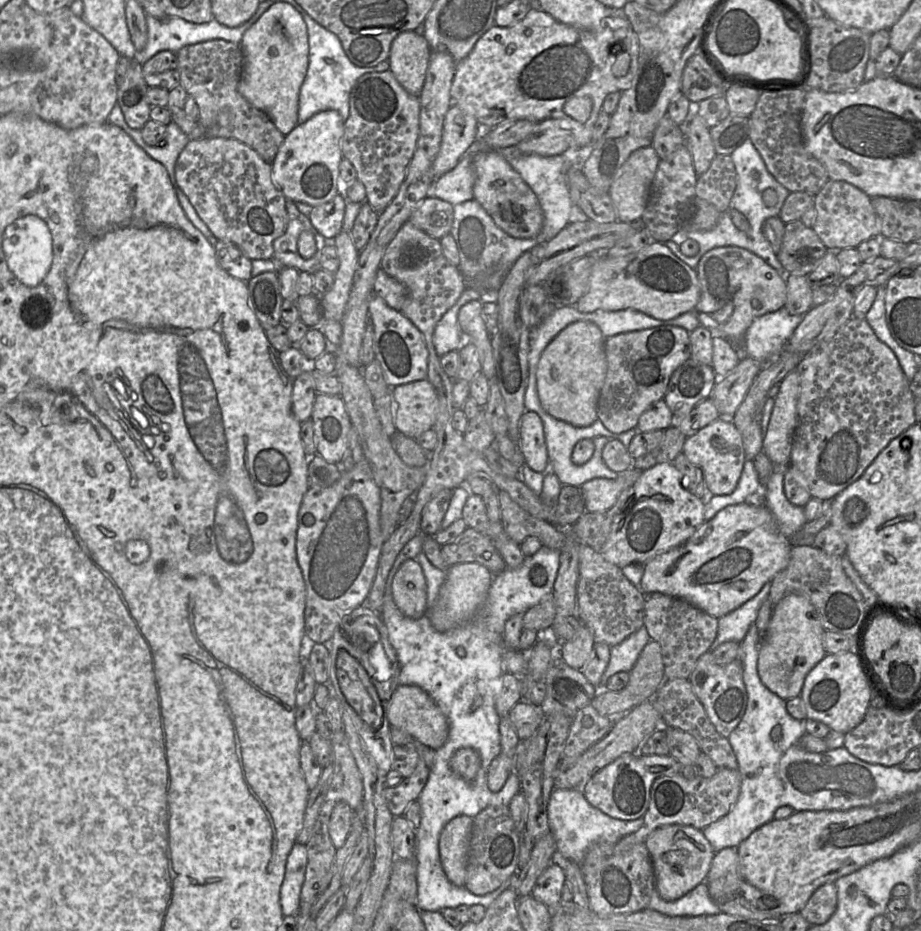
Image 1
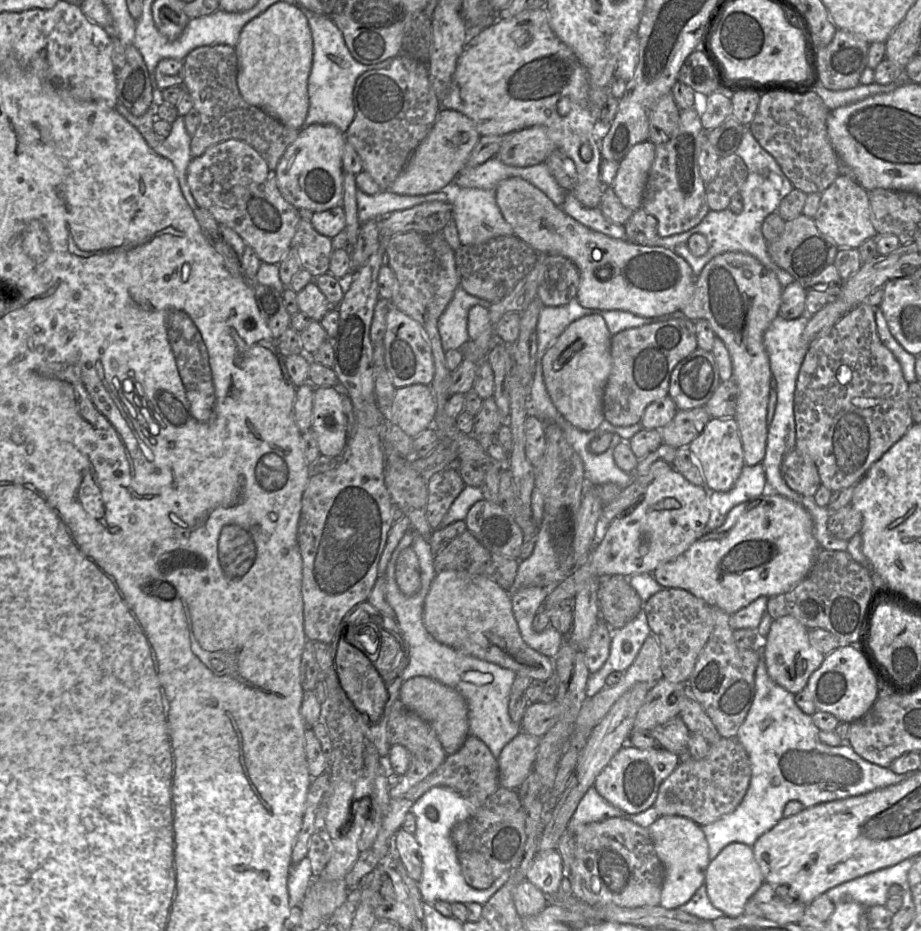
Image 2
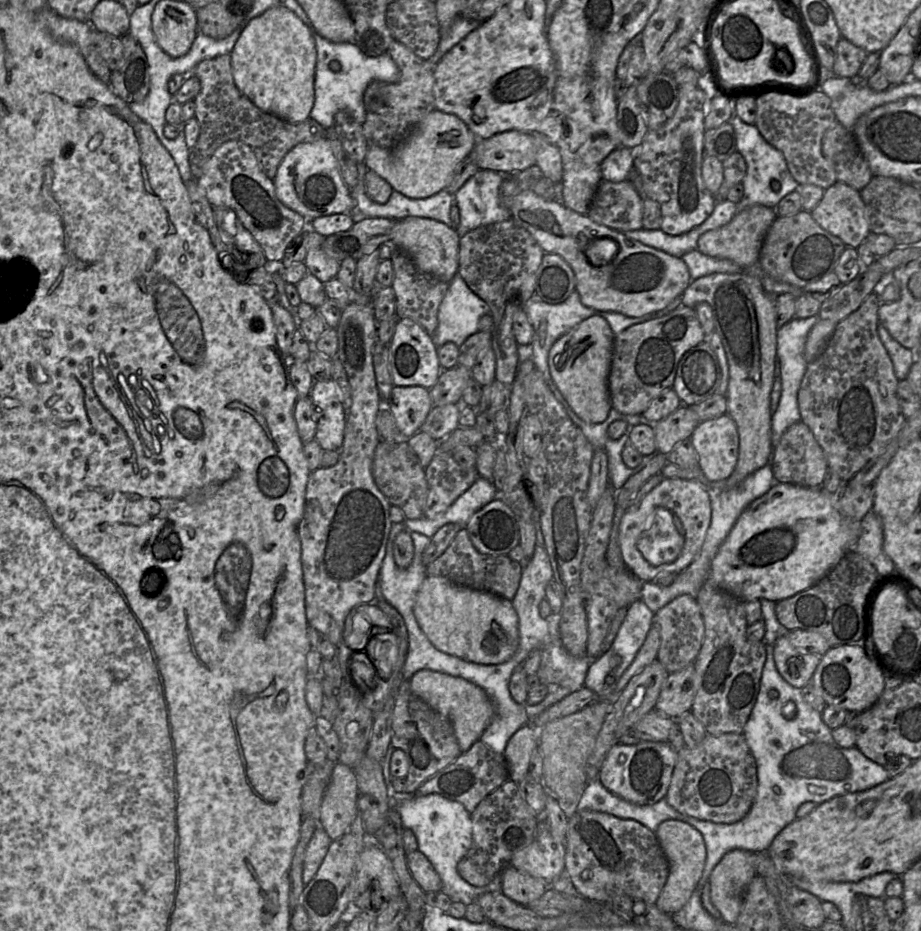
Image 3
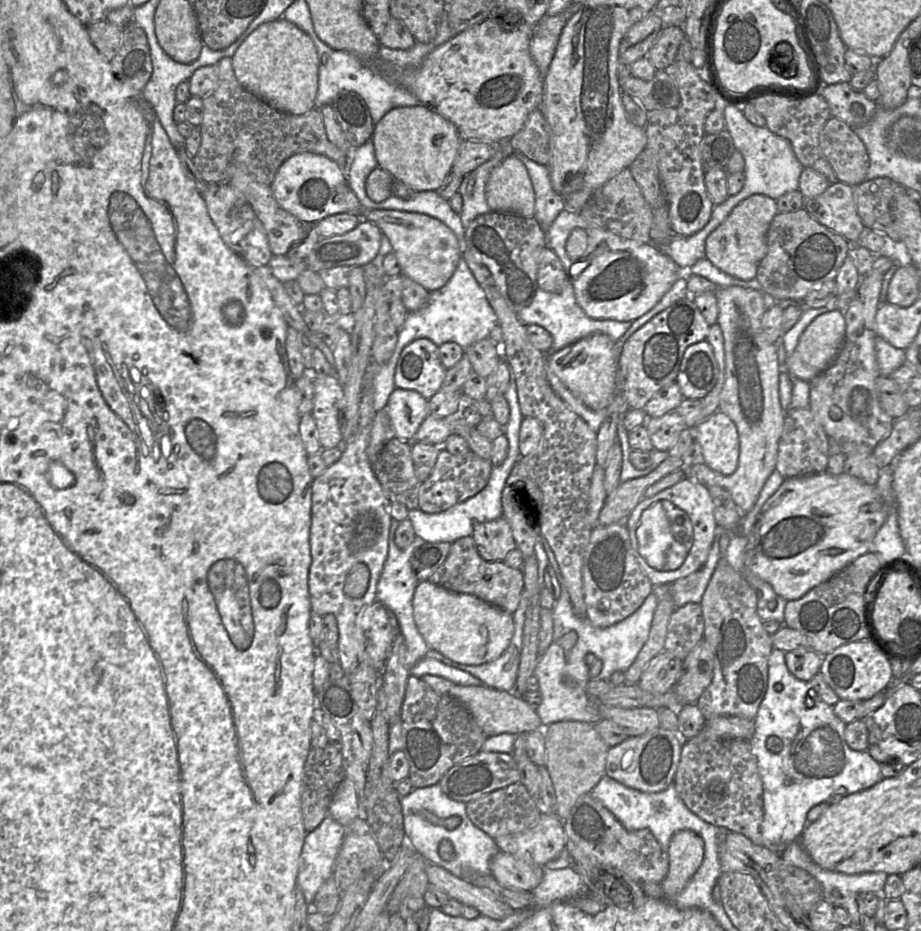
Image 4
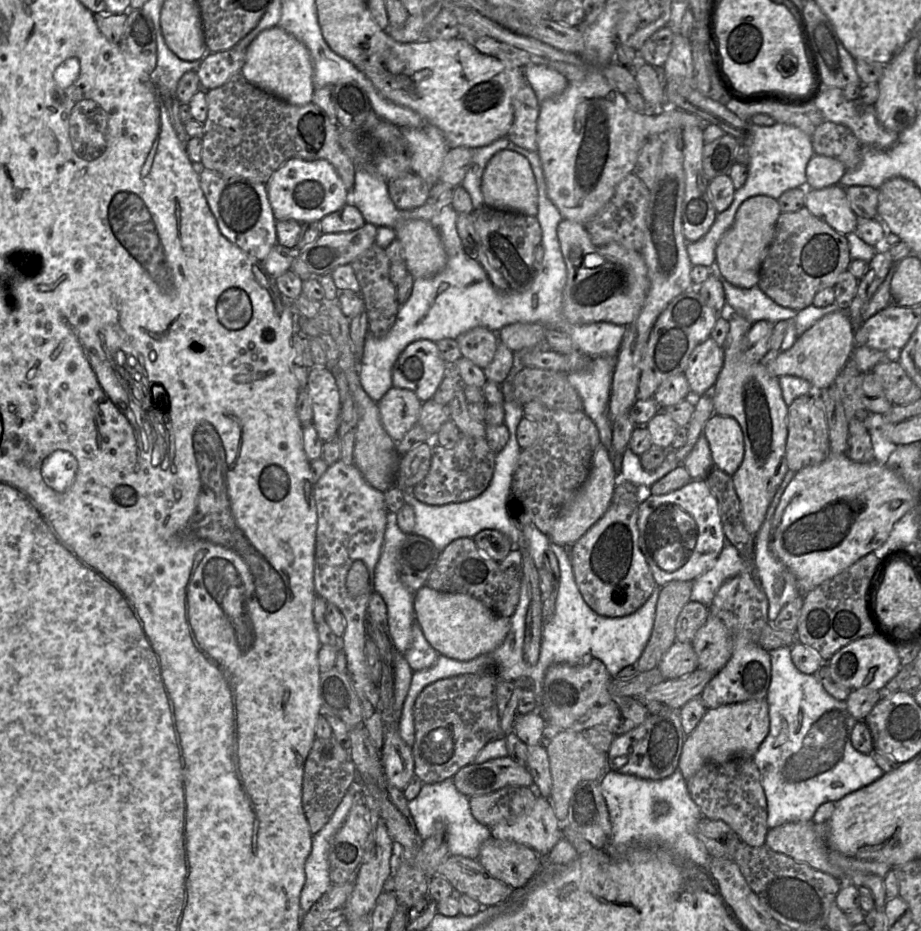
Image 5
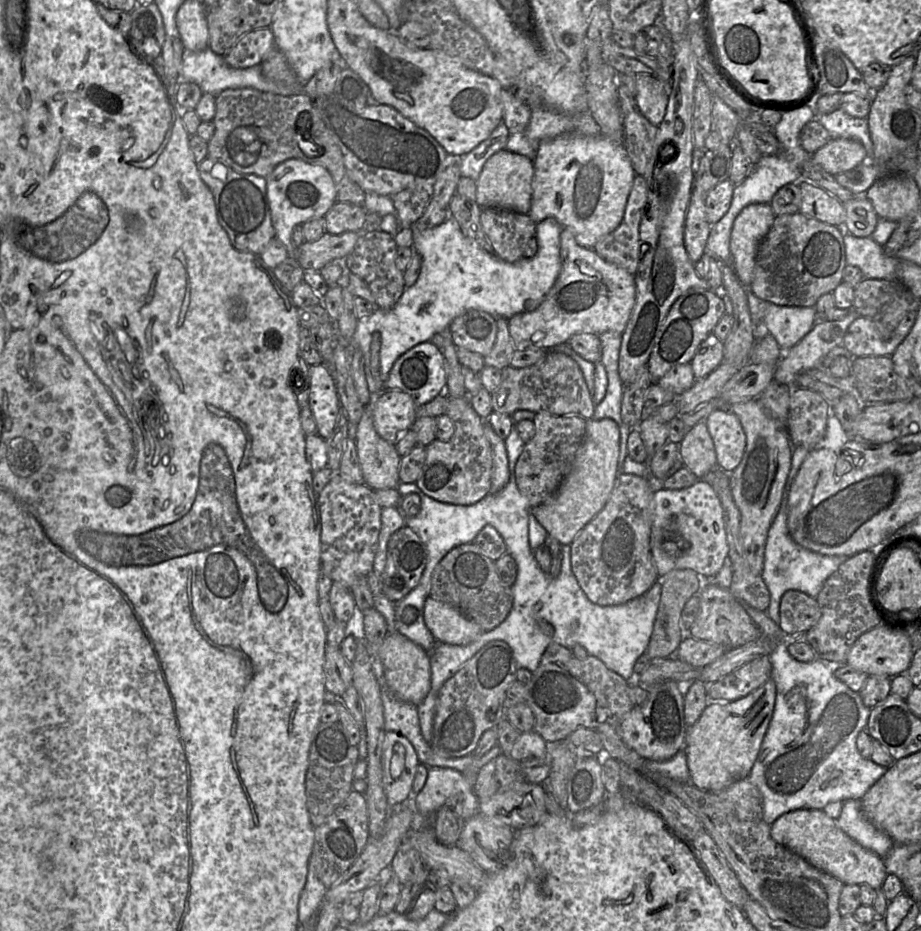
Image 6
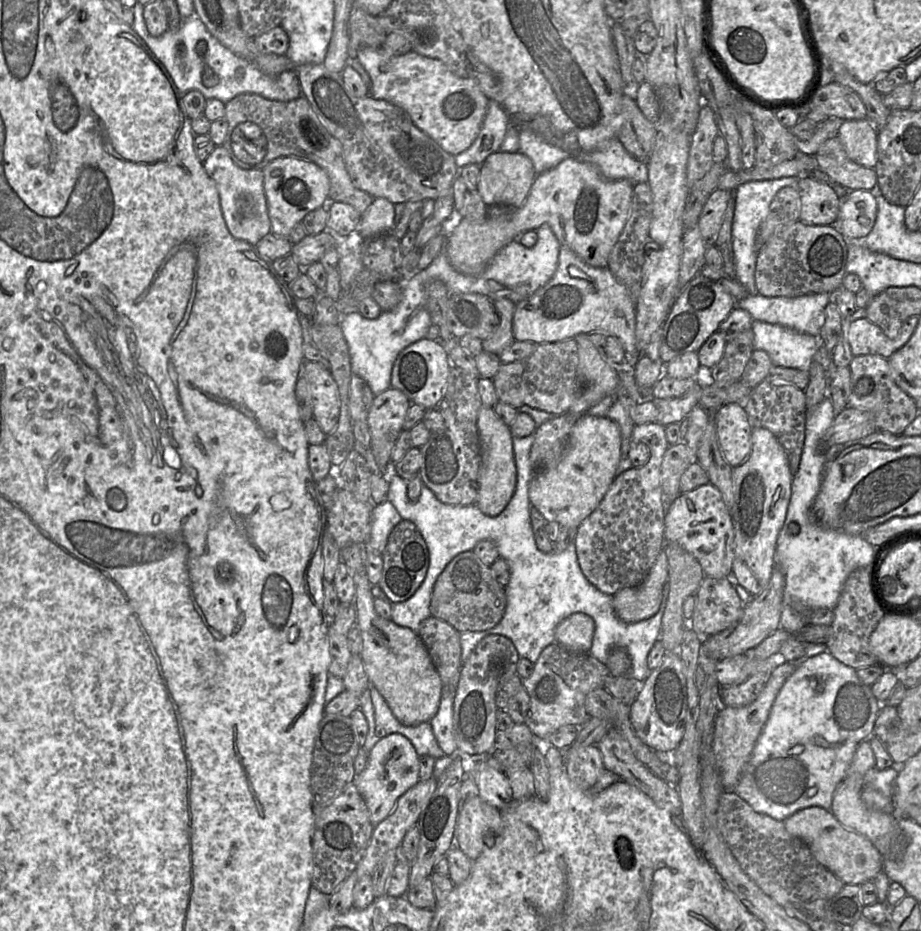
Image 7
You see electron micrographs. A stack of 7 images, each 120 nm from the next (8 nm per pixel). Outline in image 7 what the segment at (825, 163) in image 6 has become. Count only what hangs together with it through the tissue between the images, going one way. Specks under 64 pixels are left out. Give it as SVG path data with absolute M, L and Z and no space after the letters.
M868 119L844 120L837 136L852 161L874 168L877 162L877 133Z

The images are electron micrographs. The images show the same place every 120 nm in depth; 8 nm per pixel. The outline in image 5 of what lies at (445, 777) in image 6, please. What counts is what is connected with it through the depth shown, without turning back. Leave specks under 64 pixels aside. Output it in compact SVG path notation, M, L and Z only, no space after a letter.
M452 778L439 783L423 784L417 797L408 802L408 809L421 839L424 841L432 836L436 832L435 822L440 822L444 825L449 854L477 860L482 844L492 836L490 828L473 817L469 799L457 790Z

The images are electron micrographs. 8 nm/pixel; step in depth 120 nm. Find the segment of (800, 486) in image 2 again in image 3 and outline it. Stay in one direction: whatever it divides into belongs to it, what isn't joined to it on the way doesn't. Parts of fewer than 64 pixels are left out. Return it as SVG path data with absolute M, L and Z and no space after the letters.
M802 421L791 425L784 432L777 445L774 446L770 464L775 481L810 488L821 487L828 468L823 449L811 429Z

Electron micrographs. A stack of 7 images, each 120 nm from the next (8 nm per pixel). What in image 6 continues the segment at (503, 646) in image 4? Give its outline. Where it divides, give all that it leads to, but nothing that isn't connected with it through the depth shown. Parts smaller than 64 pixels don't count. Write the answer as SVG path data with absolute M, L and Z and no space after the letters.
M433 599L425 600L423 618L436 642L451 645L467 645L486 633L455 608Z

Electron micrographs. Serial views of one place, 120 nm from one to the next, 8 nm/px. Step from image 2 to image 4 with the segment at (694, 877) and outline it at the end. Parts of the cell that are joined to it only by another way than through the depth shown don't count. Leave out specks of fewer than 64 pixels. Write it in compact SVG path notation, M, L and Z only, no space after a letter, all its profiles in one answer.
M691 830L677 831L668 847L669 870L662 881L664 898L671 902L689 883L704 858L703 839Z

